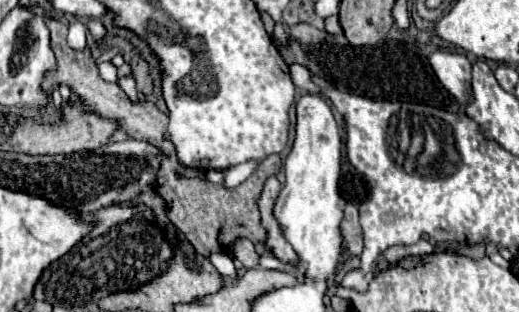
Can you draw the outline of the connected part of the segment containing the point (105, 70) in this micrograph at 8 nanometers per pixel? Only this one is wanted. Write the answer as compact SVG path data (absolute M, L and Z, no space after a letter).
M112 61L100 63L98 69L100 69L100 77L102 77L104 81L116 81L116 79L118 79L118 69L112 65Z

